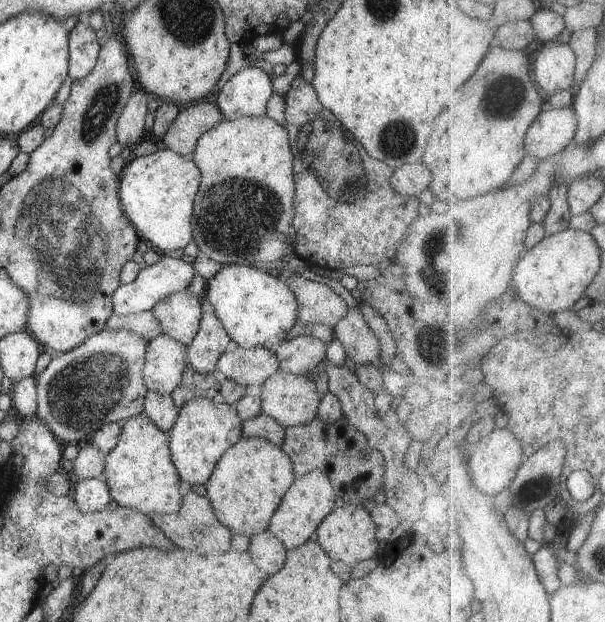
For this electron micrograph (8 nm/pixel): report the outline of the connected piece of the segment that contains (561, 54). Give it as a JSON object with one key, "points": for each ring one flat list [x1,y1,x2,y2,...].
{"points":[[551,43,535,62,536,82,552,96,561,90,576,88,578,55,570,43]]}

